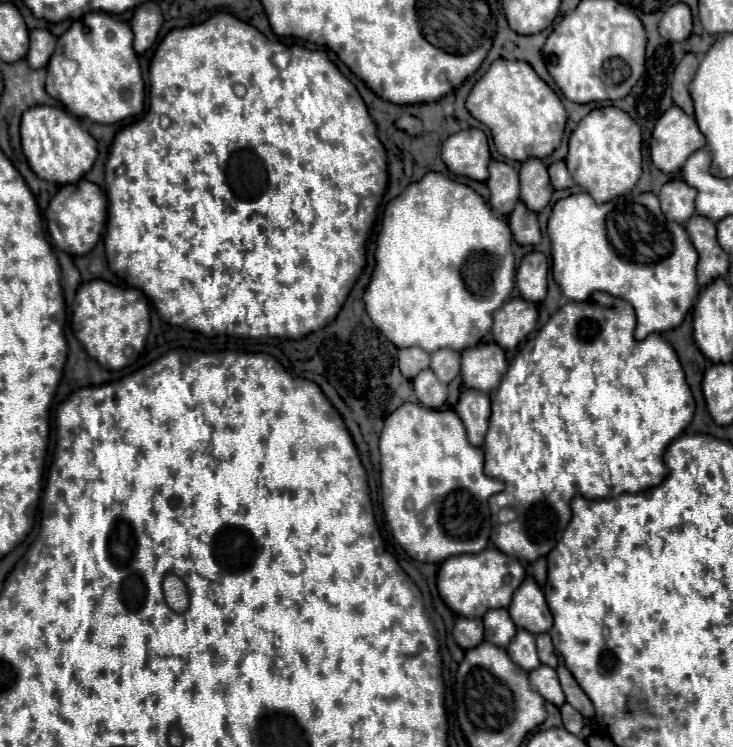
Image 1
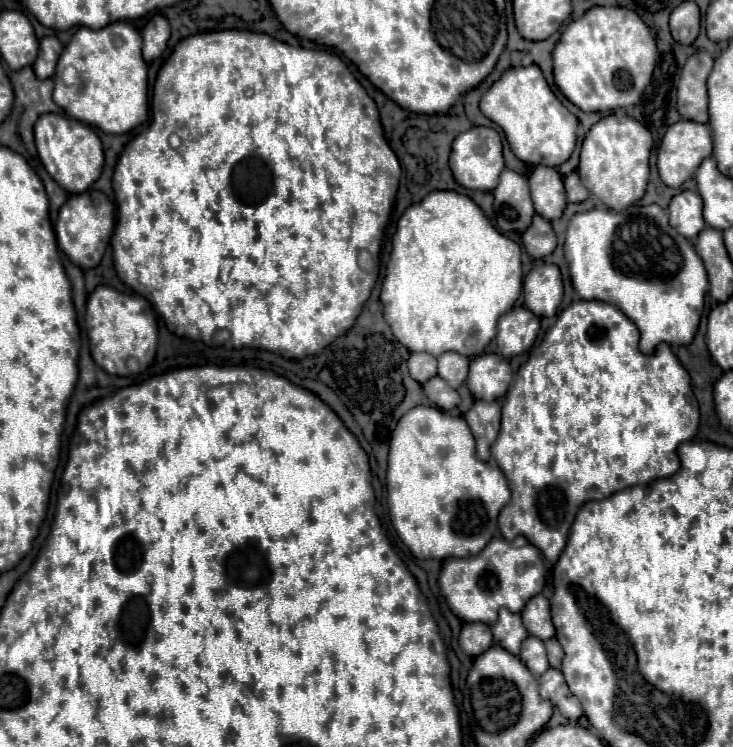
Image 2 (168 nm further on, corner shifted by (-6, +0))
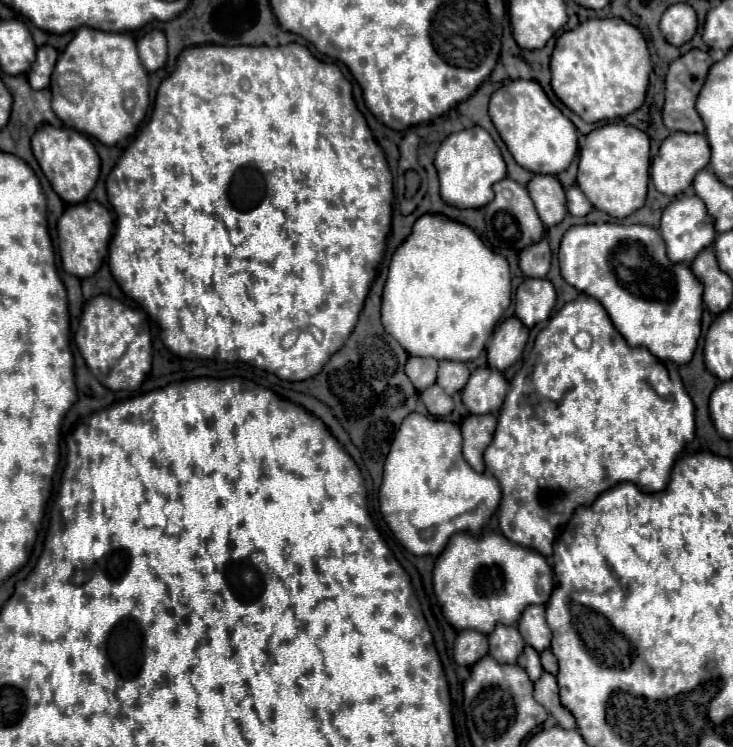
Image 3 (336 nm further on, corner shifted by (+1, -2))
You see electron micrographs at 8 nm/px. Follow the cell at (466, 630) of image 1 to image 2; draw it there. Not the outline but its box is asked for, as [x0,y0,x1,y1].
[459,624,493,656]

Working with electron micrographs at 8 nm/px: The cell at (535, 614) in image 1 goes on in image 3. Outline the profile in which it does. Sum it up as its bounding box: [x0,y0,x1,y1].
[518,606,552,652]

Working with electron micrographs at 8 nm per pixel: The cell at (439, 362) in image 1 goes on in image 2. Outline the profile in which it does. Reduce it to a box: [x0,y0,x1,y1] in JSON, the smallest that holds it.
[439,352,469,388]

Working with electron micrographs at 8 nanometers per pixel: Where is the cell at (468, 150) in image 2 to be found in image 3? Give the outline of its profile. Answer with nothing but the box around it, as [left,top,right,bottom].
[434,126,506,210]

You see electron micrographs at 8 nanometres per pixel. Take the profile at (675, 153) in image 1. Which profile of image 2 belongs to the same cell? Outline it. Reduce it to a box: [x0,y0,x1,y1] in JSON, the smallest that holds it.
[657,120,713,188]

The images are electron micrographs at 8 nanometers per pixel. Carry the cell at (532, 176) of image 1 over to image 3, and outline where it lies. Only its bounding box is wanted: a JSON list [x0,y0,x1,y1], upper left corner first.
[528,174,568,228]

